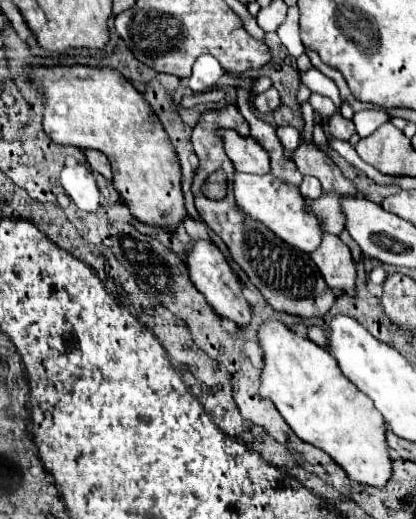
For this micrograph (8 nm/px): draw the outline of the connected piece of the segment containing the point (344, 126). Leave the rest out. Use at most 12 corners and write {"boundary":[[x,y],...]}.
{"boundary":[[339,112],[329,122],[329,132],[339,140],[349,140],[355,132],[353,120]]}

